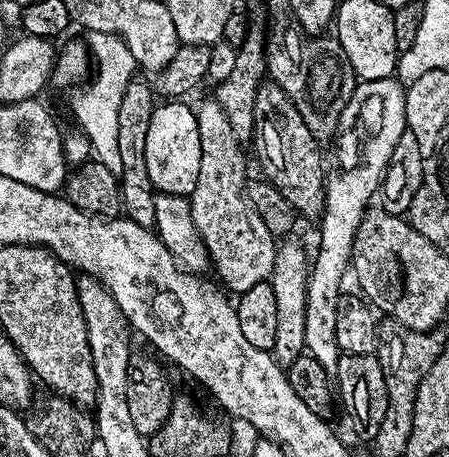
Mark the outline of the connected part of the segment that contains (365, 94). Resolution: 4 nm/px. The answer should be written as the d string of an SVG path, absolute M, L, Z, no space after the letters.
M390 77L388 79L367 79L358 82L353 88L353 95L347 101L347 105L341 114L341 120L337 122L337 129L335 132L335 140L337 139L337 175L330 174L325 181L325 212L321 214L319 226L321 226L321 244L317 247L317 255L315 251L315 258L311 263L311 270L309 273L309 288L307 289L307 337L305 338L305 349L308 354L312 355L315 361L319 361L319 365L323 365L323 369L327 373L336 372L338 349L335 341L335 321L337 320L337 309L339 300L337 298L341 295L341 282L344 281L345 275L347 279L347 272L351 267L351 260L353 257L353 242L355 241L355 233L359 227L359 221L365 216L367 208L370 206L371 200L369 198L378 194L381 186L381 180L385 177L385 166L389 163L391 153L395 149L395 145L399 141L399 137L403 137L405 132L405 93L406 88L402 86L396 78Z

